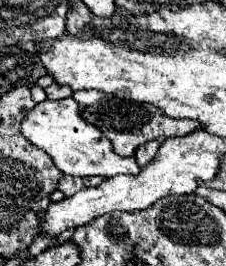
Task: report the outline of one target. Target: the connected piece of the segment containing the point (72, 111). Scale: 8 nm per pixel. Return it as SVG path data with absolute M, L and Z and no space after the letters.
M73 97L61 99L61 101L41 101L37 103L29 113L25 113L21 121L21 133L23 137L43 149L55 163L55 167L61 167L65 175L101 175L101 177L113 177L117 173L137 173L139 165L133 157L119 157L109 139L101 135L95 127L89 127L79 115L79 105Z

